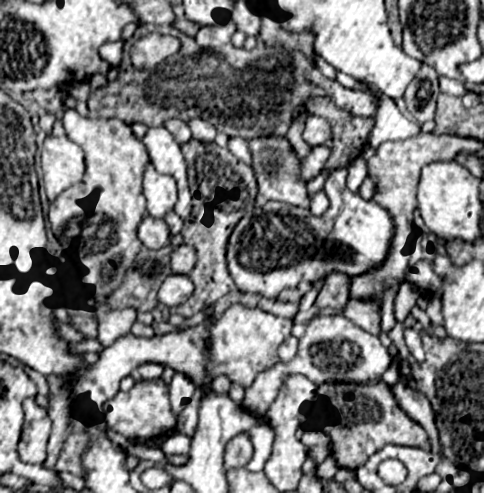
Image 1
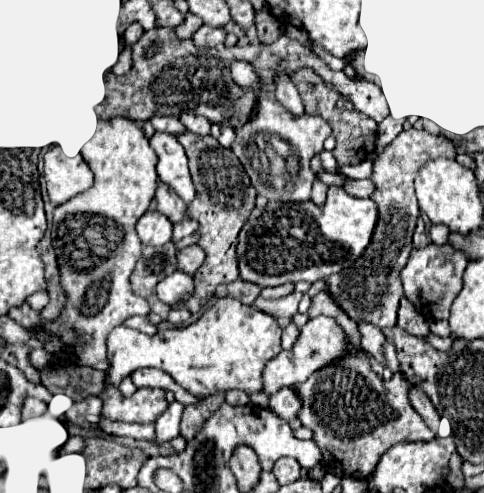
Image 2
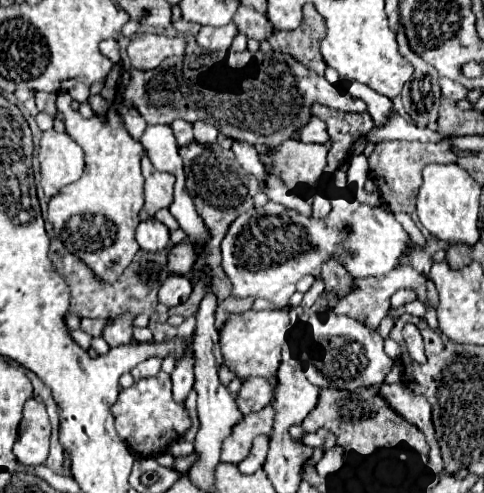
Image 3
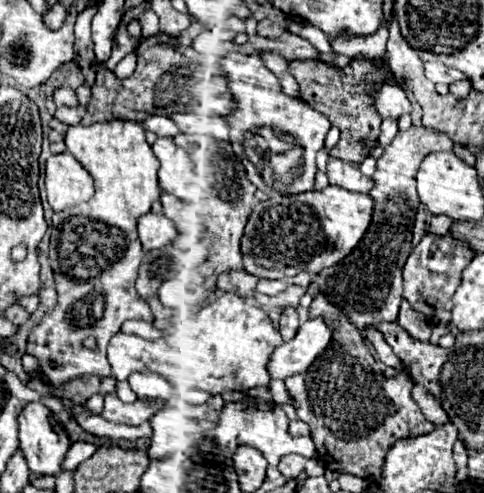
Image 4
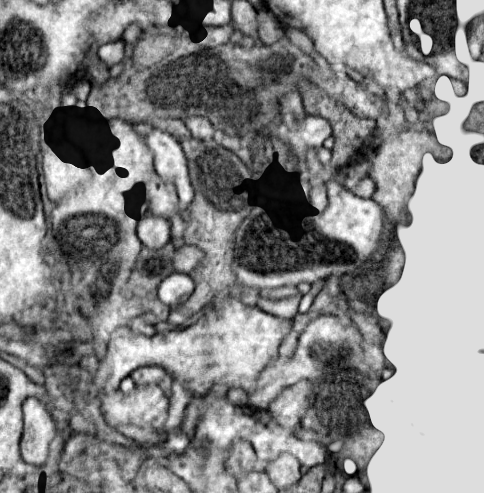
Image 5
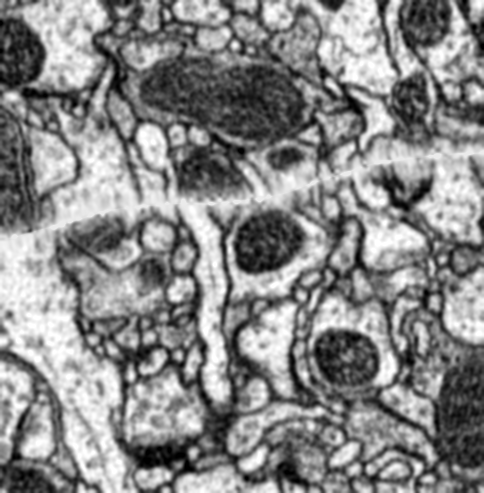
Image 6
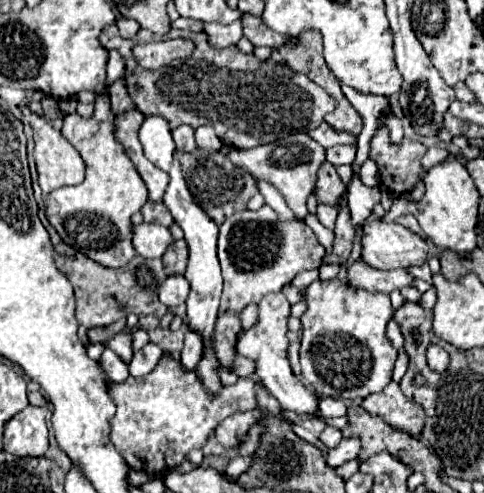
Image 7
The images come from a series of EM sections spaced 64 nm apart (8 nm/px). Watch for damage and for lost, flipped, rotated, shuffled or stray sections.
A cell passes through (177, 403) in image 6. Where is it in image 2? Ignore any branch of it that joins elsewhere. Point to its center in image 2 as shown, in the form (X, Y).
(144, 406)

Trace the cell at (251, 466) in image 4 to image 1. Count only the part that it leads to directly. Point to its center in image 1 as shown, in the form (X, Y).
(238, 454)

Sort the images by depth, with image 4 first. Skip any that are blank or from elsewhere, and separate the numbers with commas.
4, 2, 5, 1, 3, 6, 7

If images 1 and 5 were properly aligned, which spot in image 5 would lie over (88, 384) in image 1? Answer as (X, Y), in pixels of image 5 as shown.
(88, 384)

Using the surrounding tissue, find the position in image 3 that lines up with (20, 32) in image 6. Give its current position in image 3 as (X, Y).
(27, 31)

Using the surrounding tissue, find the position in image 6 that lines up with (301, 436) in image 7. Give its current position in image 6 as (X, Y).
(308, 435)

